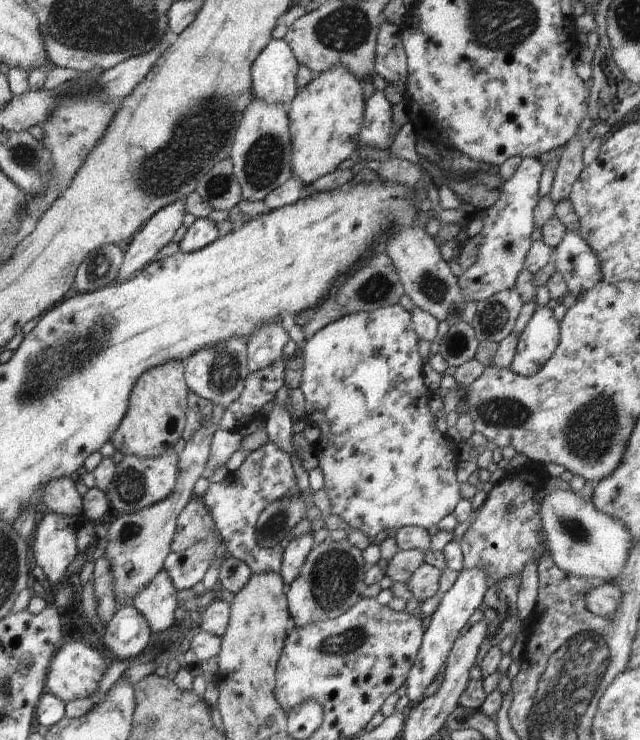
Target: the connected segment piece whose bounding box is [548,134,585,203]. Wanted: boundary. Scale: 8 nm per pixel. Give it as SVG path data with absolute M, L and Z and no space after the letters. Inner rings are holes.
M578 134L566 144L559 158L559 165L556 167L554 180L548 194L553 203L559 203L561 200L569 198L571 186L584 168L582 166L584 149Z

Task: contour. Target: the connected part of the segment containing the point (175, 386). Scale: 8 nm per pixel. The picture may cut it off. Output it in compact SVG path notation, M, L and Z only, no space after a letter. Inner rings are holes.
M170 361L146 371L135 382L129 396L129 409L120 426L109 440L115 450L125 457L159 457L174 451L185 427L188 385L185 381L185 363Z

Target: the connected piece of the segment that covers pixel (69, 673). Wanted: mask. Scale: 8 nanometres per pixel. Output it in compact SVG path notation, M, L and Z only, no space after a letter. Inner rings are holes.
M64 642L50 661L46 677L46 692L52 693L65 703L76 699L87 699L96 694L101 685L107 665L102 654L85 642Z

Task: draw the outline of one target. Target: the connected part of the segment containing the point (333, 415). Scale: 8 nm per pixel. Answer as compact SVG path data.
M395 304L373 311L346 315L335 320L306 339L301 347L304 370L303 382L299 388L305 398L306 420L309 424L320 428L320 437L313 444L313 450L319 460L318 467L324 474L323 489L330 500L331 514L341 518L346 524L349 524L350 528L359 530L371 540L382 530L392 530L392 528L398 530L402 527L420 527L427 530L430 526L438 524L442 518L446 518L448 514L452 514L456 505L463 503L459 483L456 479L457 464L459 463L458 448L455 442L448 440L446 435L436 429L437 420L428 406L432 391L424 385L422 379L425 360L418 353L418 340L419 336L416 334L411 312L401 305Z

